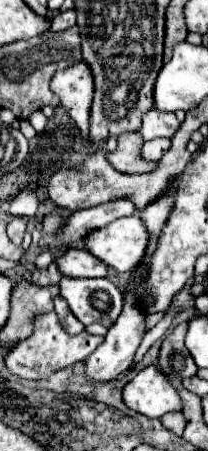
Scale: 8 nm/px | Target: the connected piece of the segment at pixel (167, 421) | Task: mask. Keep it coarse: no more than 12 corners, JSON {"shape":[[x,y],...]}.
{"shape":[[167,413],[161,423],[175,435],[183,435],[185,419],[181,413]]}

